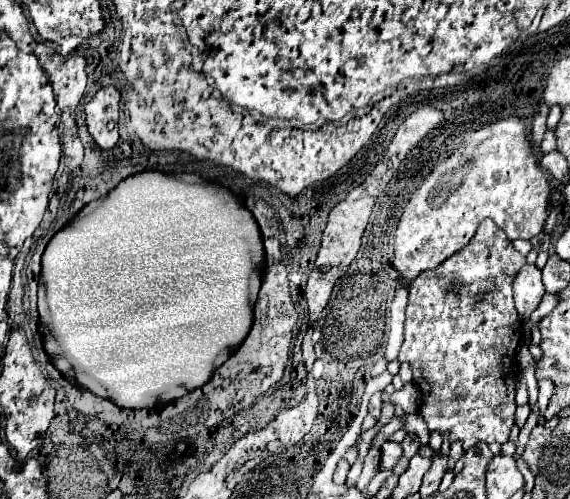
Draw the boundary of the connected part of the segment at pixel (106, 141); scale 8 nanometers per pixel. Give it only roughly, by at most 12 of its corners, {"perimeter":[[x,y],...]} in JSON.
{"perimeter":[[102,87],[84,107],[100,149],[118,143],[120,91]]}

